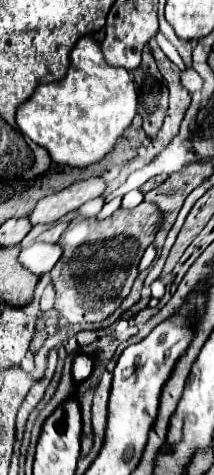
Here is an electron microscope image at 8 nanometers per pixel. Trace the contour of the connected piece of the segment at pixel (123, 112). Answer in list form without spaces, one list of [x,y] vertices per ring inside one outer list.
[[[82,36],[70,55],[66,76],[54,84],[42,84],[32,98],[16,112],[20,130],[44,146],[52,162],[72,168],[84,168],[102,160],[132,124],[136,116],[138,88],[126,68],[108,66],[100,44],[90,36]]]

